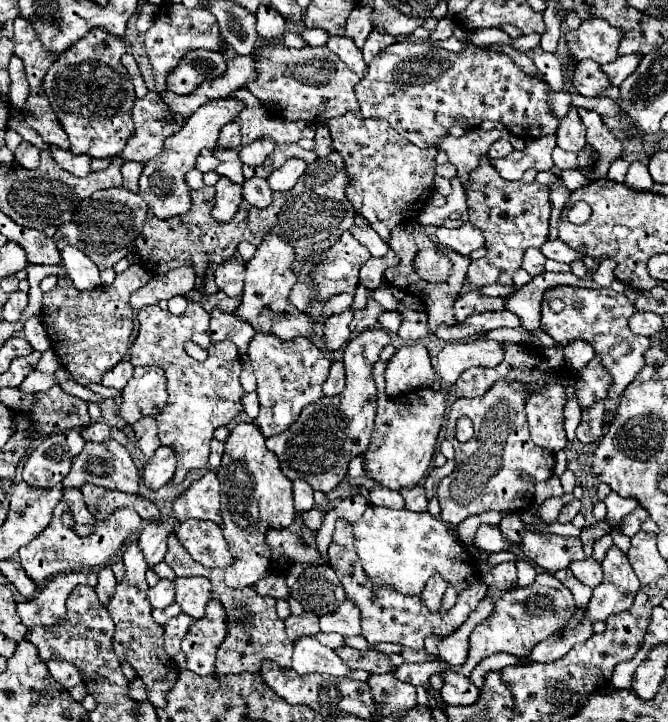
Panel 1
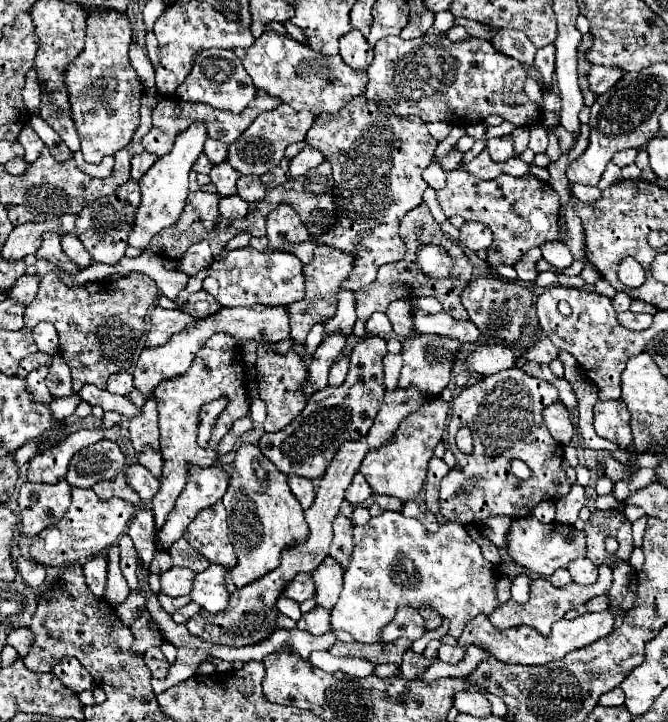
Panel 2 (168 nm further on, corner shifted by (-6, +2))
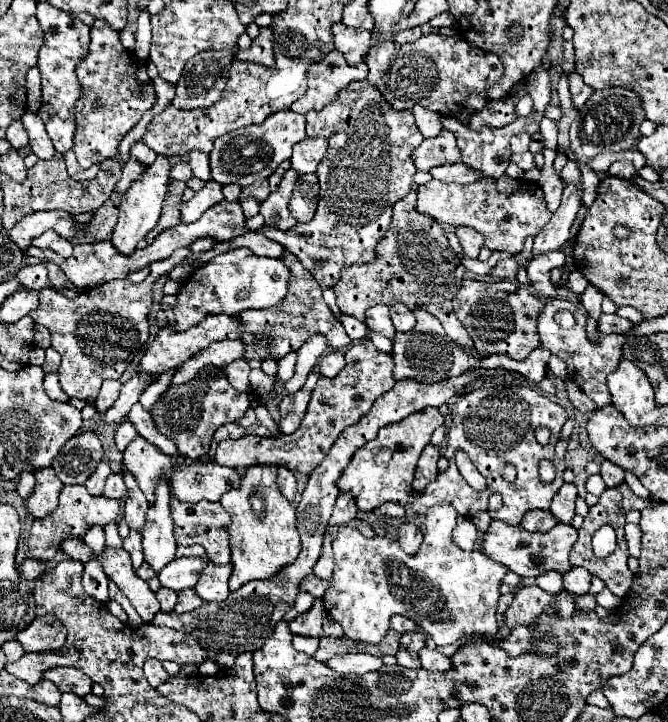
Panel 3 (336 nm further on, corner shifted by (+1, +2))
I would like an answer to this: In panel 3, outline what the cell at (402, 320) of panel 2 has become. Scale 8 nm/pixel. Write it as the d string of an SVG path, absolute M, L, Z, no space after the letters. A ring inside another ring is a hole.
M377 304L377 306L371 306L367 312L365 312L365 324L371 332L379 332L387 338L393 338L395 336L395 328L393 328L393 322L389 318L389 306L385 304Z

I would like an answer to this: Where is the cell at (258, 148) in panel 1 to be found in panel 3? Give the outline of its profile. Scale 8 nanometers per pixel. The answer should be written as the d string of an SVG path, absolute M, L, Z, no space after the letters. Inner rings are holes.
M293 110L275 112L259 126L245 126L233 130L215 140L215 148L209 154L211 180L219 182L221 186L225 184L249 186L257 180L265 180L279 168L281 162L291 158L293 144L303 138L305 138L305 118Z

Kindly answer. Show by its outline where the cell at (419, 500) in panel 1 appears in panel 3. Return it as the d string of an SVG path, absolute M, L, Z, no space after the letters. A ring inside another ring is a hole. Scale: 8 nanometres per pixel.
M401 524L397 528L399 532L399 546L403 548L405 554L417 554L419 546L421 546L421 540L423 540L423 534L421 530L415 526L415 524Z

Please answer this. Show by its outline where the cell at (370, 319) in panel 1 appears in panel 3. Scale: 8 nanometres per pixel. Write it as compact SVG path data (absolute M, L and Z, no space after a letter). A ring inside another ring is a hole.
M409 192L405 198L395 202L389 230L375 246L375 262L351 264L343 268L341 278L333 286L337 294L337 306L343 314L349 314L357 320L363 320L365 310L375 304L391 306L401 302L411 310L413 306L421 306L441 322L447 336L457 346L471 348L473 342L463 324L455 318L451 306L451 300L463 282L465 266L457 260L455 252L451 250L441 224L433 218L427 218L427 214L417 212L415 200L417 192ZM389 260L401 260L401 266L391 264Z

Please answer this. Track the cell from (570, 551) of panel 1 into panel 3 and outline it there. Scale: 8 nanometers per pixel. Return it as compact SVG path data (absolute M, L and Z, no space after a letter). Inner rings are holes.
M491 520L489 530L483 536L481 552L499 564L505 564L509 570L513 570L515 574L519 574L523 578L535 578L549 570L565 574L571 568L569 552L573 548L575 540L577 540L577 530L569 524L557 524L555 528L551 528L549 532L543 532L543 534L541 532L527 534L527 530L523 530L521 526L507 526L505 522Z

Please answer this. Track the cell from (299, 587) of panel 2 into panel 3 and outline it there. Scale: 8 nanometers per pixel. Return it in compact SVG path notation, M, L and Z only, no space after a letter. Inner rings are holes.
M309 574L309 576L303 580L303 584L301 584L301 590L303 590L303 592L309 592L309 594L313 594L315 598L321 598L329 586L331 586L331 578L329 578L329 580L321 580L319 576L315 576L315 574Z

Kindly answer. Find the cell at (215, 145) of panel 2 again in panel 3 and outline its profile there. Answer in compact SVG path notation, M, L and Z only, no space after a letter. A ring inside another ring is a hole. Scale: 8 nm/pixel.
M193 150L189 154L189 166L193 170L193 176L197 176L203 182L209 180L209 162L207 162L207 158L209 158L209 154L203 154L203 152L197 152L197 150Z

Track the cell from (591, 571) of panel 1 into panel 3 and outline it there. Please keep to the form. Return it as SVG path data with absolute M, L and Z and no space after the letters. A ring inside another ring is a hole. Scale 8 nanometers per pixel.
M579 566L563 574L563 588L571 594L587 594L589 586L591 586L591 574L587 574L587 570Z

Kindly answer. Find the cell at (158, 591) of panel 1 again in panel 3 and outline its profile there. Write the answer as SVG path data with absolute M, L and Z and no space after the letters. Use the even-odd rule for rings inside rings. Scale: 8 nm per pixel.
M187 556L187 558L175 558L171 564L167 564L159 572L159 580L163 586L179 592L185 588L193 588L199 580L201 570L209 562L207 556Z

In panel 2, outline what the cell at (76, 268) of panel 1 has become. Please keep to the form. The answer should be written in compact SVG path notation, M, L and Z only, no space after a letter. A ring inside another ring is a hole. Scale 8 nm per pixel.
M64 234L62 236L62 250L64 254L78 266L78 268L88 268L92 266L92 258L86 252L84 244L74 236L74 234Z

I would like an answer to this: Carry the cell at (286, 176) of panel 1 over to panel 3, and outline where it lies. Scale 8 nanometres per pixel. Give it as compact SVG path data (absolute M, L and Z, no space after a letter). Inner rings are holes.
M303 138L293 146L293 156L291 156L291 166L301 172L309 174L315 172L319 162L323 160L327 152L327 138Z

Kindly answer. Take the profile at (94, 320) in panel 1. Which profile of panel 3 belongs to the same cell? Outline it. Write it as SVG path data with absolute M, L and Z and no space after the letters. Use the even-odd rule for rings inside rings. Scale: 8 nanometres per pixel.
M181 248L167 260L153 262L149 266L151 274L139 284L133 284L129 280L115 280L103 286L87 288L75 300L61 296L53 288L45 288L43 292L39 292L41 304L29 316L51 332L51 346L63 356L63 362L59 366L59 382L69 398L95 398L103 380L119 380L127 366L135 360L135 356L143 352L149 340L153 282L161 274L179 265L179 262L187 260L189 252L189 248Z

